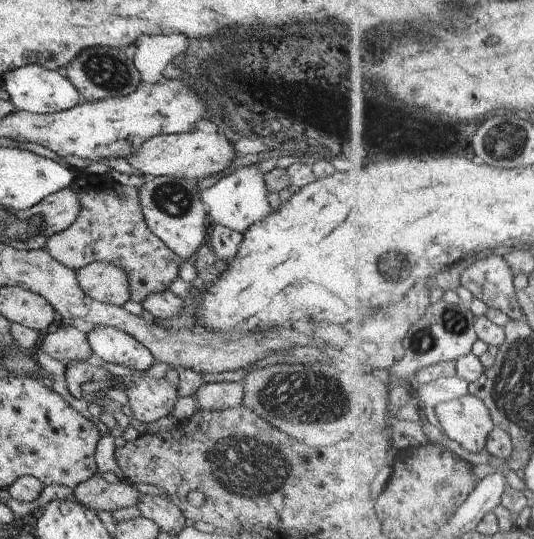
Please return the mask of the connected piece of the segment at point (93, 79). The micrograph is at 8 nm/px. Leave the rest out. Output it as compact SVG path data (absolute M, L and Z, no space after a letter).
M91 47L81 51L81 55L76 55L65 66L65 77L75 86L82 101L94 102L105 99L105 97L114 98L117 95L129 95L137 83L139 83L139 73L117 49L107 49L107 47Z

